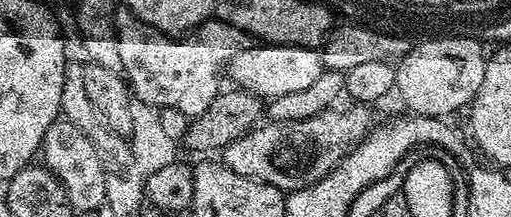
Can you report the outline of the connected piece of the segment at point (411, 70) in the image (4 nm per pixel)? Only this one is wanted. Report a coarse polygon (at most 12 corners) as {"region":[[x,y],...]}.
{"region":[[476,38],[427,39],[396,64],[414,116],[449,117],[483,85]]}

